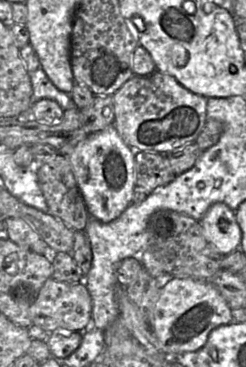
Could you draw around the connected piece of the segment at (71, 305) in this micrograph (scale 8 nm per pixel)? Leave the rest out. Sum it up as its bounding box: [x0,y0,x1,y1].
[31,278,92,333]

